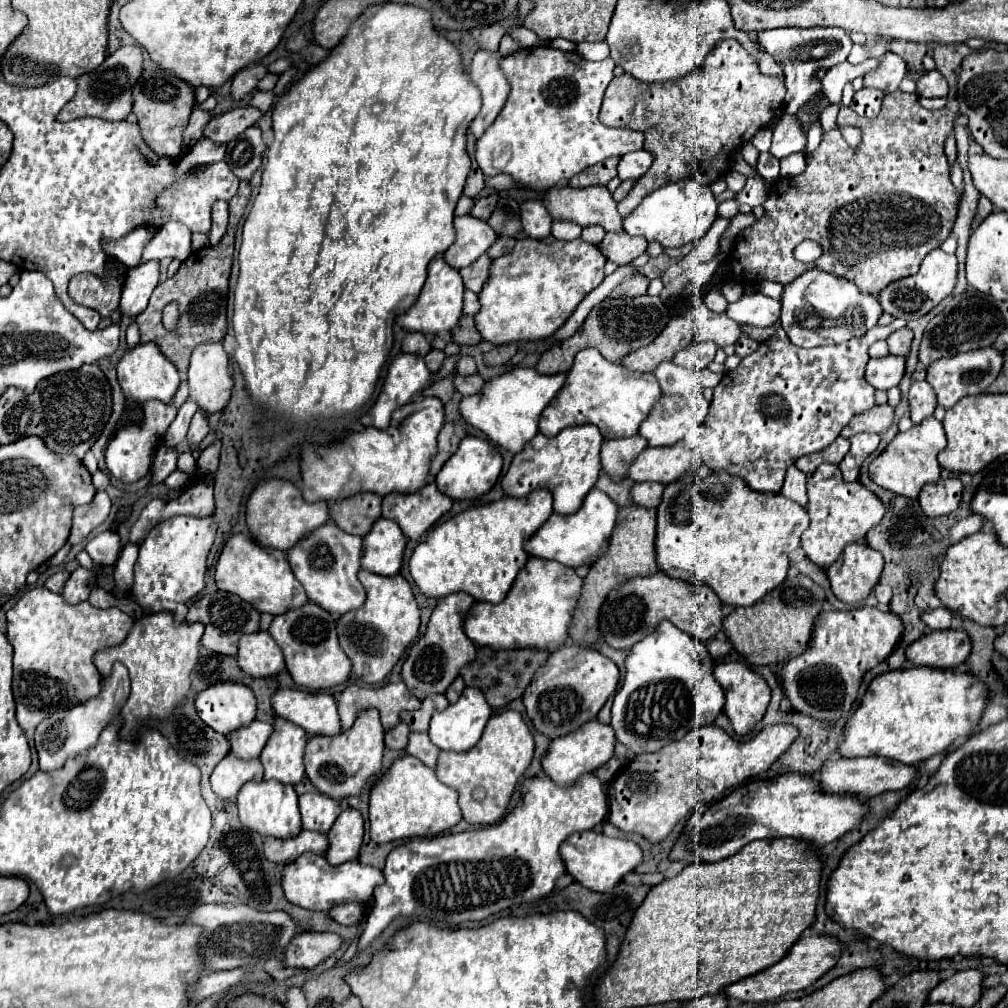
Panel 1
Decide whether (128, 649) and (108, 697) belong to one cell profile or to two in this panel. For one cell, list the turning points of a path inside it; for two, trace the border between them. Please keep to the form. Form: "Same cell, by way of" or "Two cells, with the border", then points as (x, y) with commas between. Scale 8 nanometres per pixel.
Two cells, with the border (102, 677), (107, 677), (113, 669), (113, 664), (118, 661), (128, 668), (131, 689), (129, 697), (120, 711), (119, 718)

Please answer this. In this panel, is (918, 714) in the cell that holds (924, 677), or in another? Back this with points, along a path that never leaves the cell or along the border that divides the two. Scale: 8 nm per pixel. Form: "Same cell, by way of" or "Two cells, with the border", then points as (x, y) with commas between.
Same cell, by way of (917, 696)

